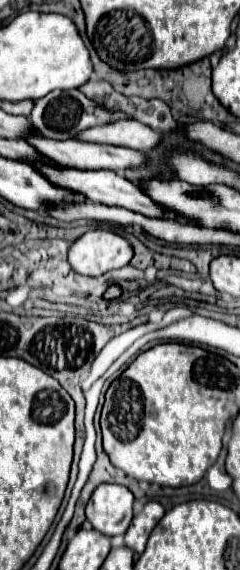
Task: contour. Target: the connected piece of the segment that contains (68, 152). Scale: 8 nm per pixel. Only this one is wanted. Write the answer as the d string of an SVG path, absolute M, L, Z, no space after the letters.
M27 133L23 137L31 147L35 147L35 151L59 165L73 165L77 169L127 169L127 167L145 167L147 165L147 157L141 151L133 151L129 147L115 147L115 145L99 145L99 143L87 143L87 141L79 141L79 139L65 139L65 141L55 141L55 139L47 139L41 137L39 133Z

